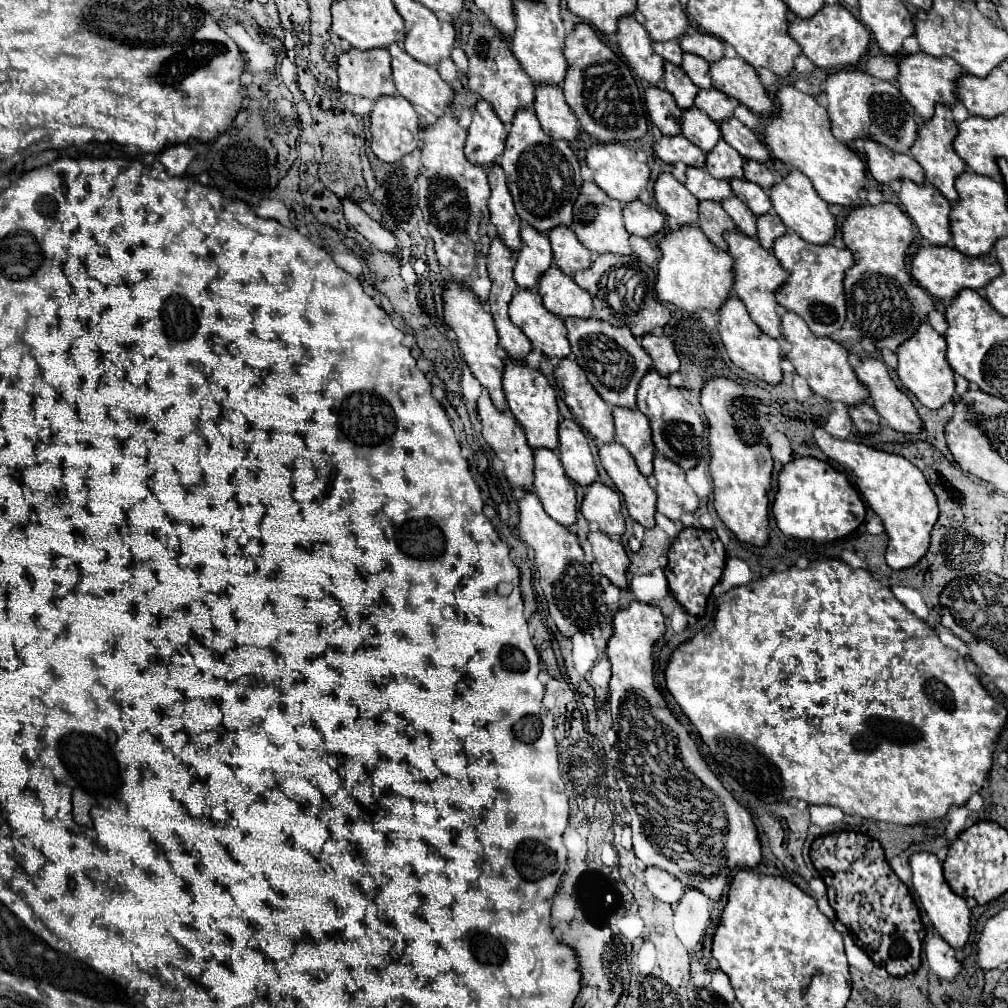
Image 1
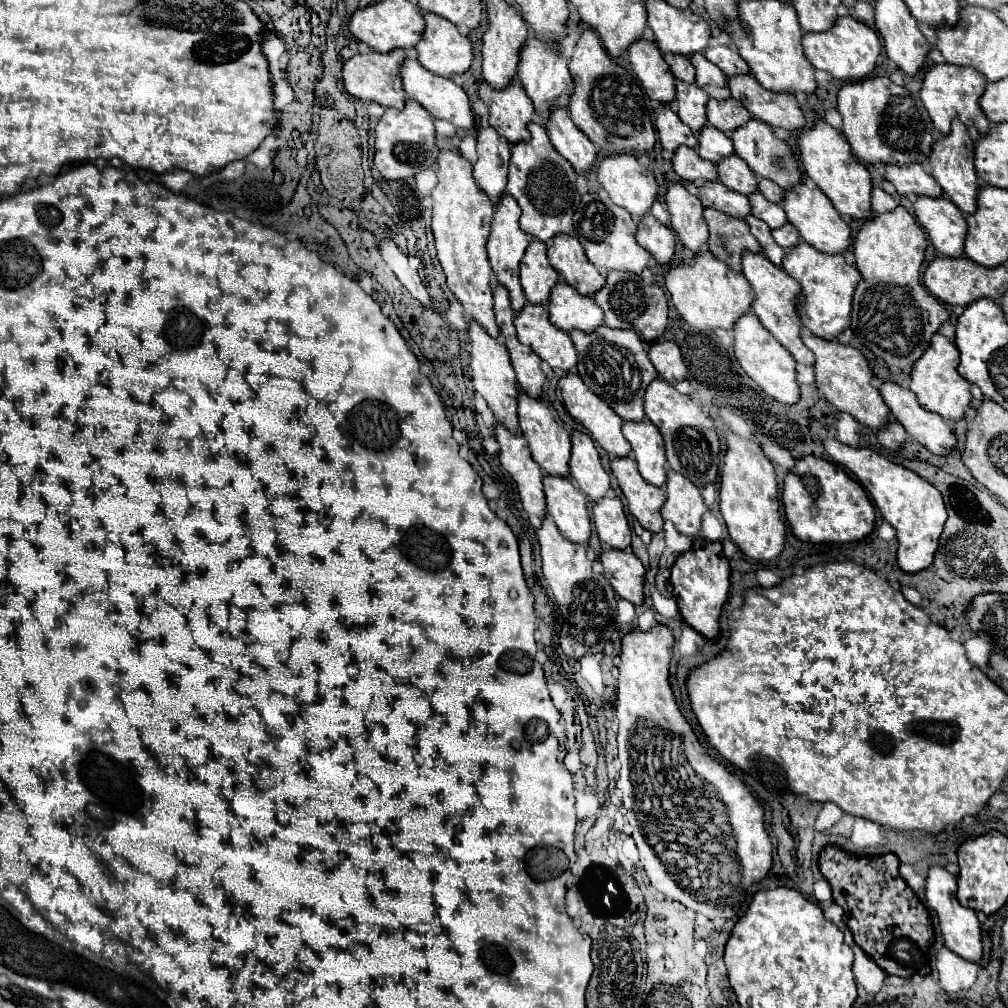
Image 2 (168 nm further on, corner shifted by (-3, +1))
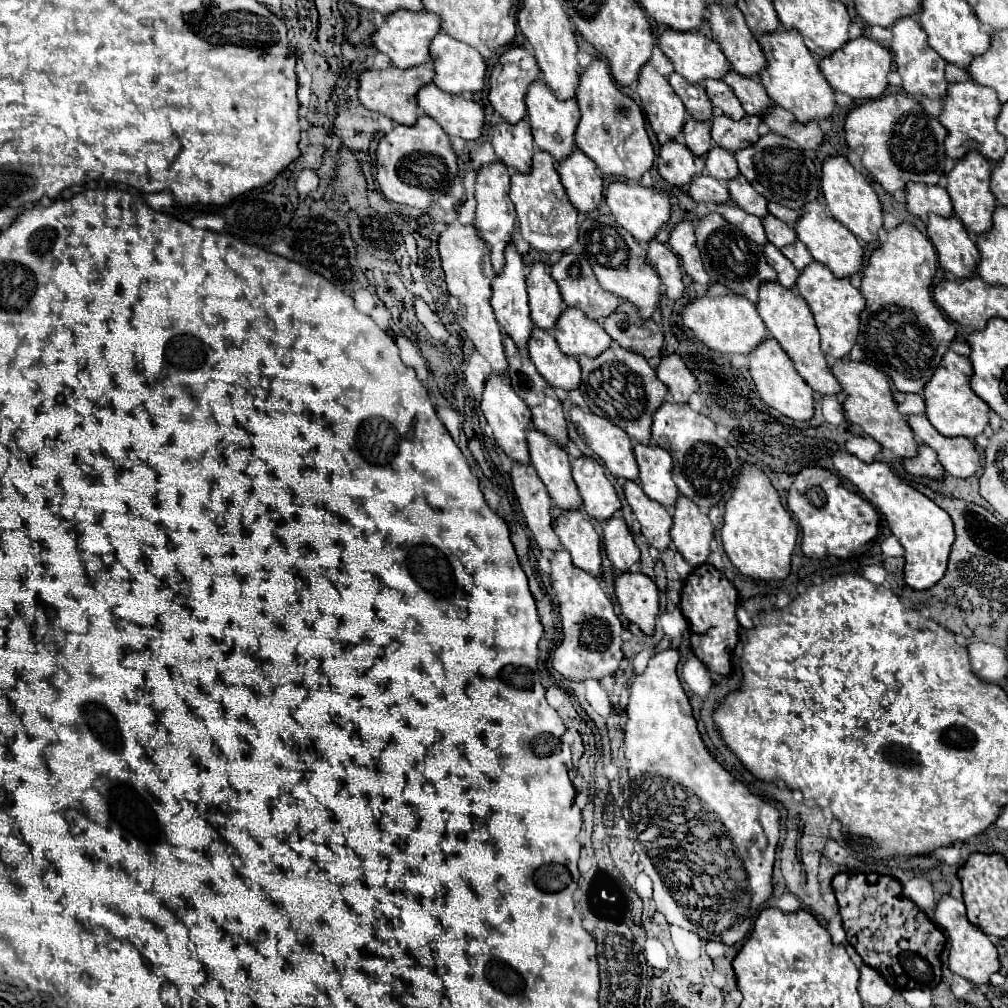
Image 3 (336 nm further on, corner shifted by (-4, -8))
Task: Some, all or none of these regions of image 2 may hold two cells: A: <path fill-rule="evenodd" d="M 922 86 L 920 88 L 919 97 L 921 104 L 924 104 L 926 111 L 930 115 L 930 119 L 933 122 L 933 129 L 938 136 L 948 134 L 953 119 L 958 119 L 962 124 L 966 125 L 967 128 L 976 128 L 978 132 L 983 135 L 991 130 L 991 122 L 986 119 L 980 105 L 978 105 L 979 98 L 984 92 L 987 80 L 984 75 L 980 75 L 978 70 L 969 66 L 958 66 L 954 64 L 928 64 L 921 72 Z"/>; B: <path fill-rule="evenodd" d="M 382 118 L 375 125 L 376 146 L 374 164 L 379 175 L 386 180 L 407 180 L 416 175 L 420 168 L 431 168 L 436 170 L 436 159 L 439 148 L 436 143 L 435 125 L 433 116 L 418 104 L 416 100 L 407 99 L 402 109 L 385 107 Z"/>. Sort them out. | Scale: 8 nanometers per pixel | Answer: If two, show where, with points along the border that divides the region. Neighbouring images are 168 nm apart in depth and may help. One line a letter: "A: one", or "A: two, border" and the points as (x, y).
A: one
B: one

